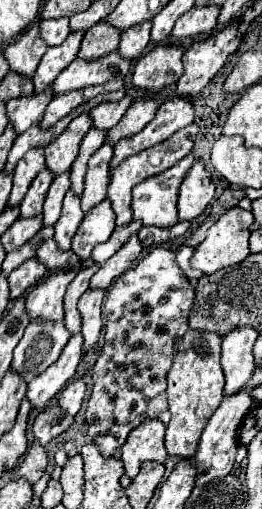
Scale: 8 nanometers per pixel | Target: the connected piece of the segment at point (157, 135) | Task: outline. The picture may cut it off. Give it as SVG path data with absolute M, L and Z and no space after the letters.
M174 97L164 101L158 111L156 117L134 137L130 139L122 139L116 147L114 147L114 157L110 163L110 173L114 173L114 169L130 155L136 155L144 149L150 149L154 145L158 145L160 141L168 139L170 135L174 135L178 129L190 125L194 121L194 111L192 105L186 99Z

